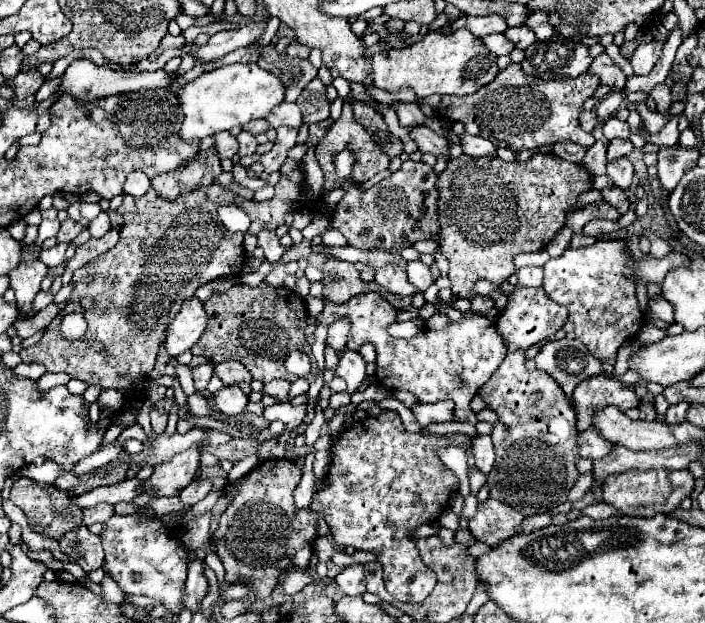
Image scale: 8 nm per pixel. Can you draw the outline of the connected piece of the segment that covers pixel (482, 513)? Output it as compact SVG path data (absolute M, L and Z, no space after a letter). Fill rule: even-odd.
M489 498L477 506L477 514L469 520L469 530L479 542L495 546L501 540L517 534L521 530L521 524L523 516L517 510Z

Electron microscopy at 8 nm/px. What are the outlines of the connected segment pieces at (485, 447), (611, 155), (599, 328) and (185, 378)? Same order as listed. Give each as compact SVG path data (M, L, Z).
M477 436L475 440L475 464L483 474L489 474L495 462L495 448L489 436Z
M615 138L607 144L607 162L615 162L615 160L627 156L631 150L633 150L633 144L629 140Z
M597 240L587 248L567 248L563 256L549 260L543 278L547 298L563 304L569 310L569 322L575 326L575 336L589 352L607 362L615 362L621 344L637 336L645 322L635 298L635 282L627 268L627 246L623 240Z
M170 357L169 364L172 364L176 368L179 383L185 395L189 396L193 394L193 392L196 392L192 377L193 368L190 366L176 366L175 357Z

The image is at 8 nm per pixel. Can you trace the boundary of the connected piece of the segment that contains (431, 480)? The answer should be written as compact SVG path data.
M385 410L385 414L381 414L379 418L365 418L355 422L341 434L337 442L333 442L333 462L327 474L327 488L315 494L315 498L323 504L325 518L329 518L333 542L343 548L353 546L355 550L377 554L377 560L385 570L385 586L399 602L423 602L437 582L435 574L421 562L415 540L407 534L421 524L435 522L441 512L449 508L449 496L453 490L457 490L457 478L437 458L437 450L449 444L469 448L469 438L465 434L409 434L403 428L399 414L393 410Z

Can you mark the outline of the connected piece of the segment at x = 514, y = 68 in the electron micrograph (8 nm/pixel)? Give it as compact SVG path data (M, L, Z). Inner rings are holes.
M511 64L499 72L493 82L471 96L443 96L437 114L449 122L477 122L497 140L507 142L511 150L537 148L563 140L571 140L587 148L595 142L595 138L579 126L579 114L583 112L583 102L595 94L597 86L599 80L591 74L565 80L539 80L525 76L519 64Z

